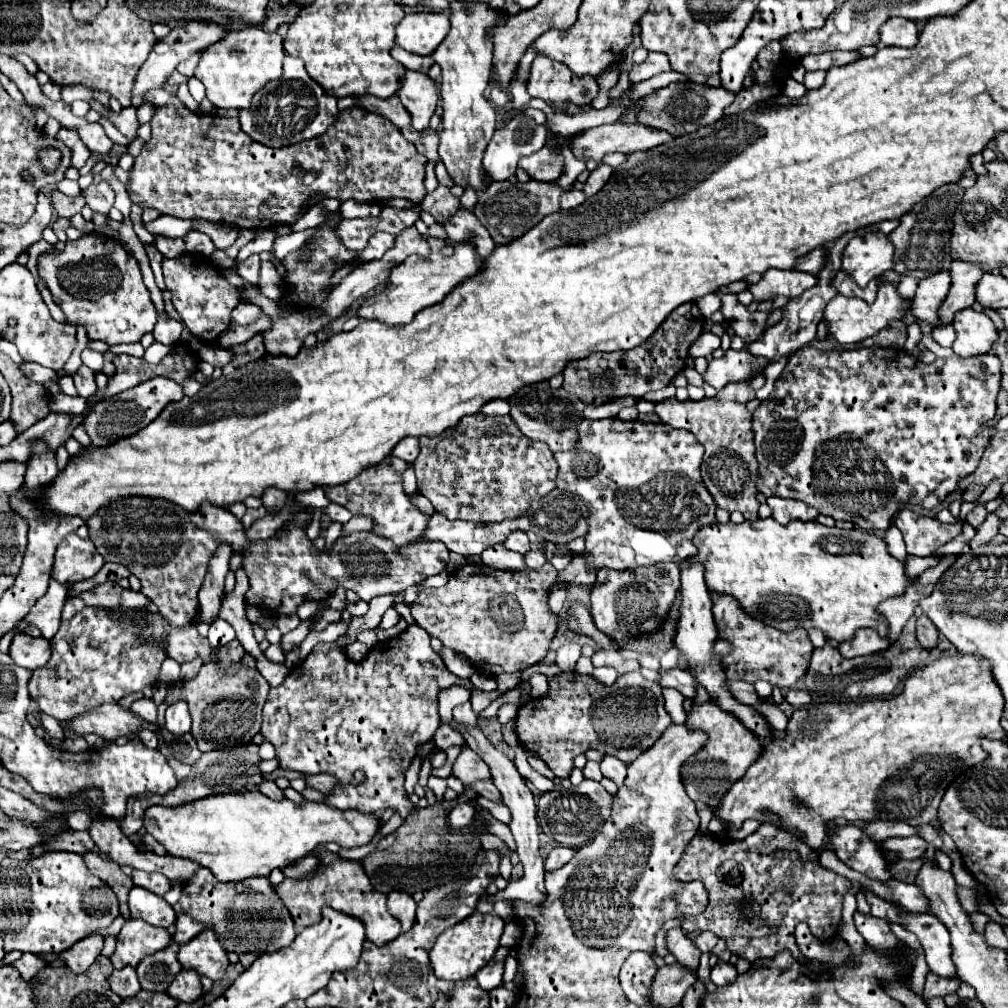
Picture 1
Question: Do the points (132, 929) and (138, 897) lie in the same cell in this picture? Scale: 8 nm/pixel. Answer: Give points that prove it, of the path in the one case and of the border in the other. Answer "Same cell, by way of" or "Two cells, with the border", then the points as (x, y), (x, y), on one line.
Two cells, with the border (130, 919), (141, 919), (144, 920), (147, 924), (150, 924), (151, 926), (163, 927), (167, 929)

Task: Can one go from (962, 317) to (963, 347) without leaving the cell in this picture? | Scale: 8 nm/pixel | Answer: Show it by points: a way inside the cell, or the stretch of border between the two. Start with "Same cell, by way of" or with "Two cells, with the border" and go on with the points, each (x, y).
Same cell, by way of (973, 336)

